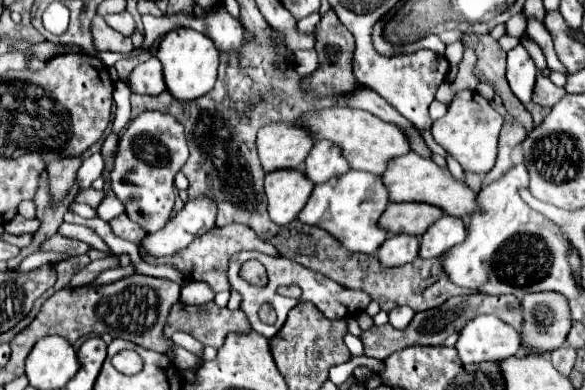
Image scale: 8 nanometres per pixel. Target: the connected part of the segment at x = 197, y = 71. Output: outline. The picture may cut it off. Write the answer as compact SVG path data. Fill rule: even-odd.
M179 27L179 29L169 31L159 43L157 59L163 65L163 79L165 79L167 91L181 105L209 93L215 85L217 65L219 65L219 51L215 49L215 45L209 37L205 37L203 33L197 33L195 29Z

